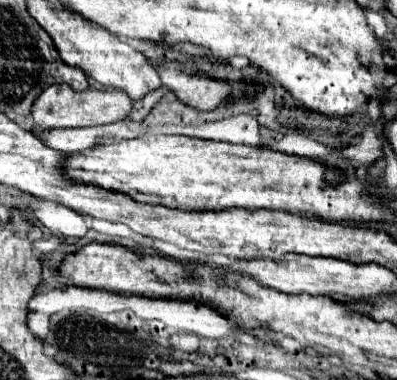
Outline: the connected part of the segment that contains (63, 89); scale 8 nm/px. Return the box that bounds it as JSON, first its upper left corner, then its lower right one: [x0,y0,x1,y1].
[33,84,131,130]

